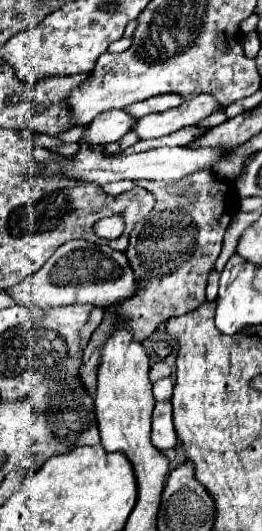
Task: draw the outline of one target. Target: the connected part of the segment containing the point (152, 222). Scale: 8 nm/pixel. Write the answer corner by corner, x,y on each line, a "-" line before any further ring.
208,168
192,172
178,182
140,180
136,182
136,186
146,188
156,198
152,212
134,226
126,250
134,274
140,280
140,292
136,292
136,298
128,298
128,304
118,304
116,308
106,310
102,324
92,334
84,350
78,376
90,396
96,394
100,336
104,336
104,330
108,332
108,328
112,328
112,312
128,316
128,328
134,330
138,342
144,342
168,318
188,314
204,304
208,274
214,268
214,262
222,250
224,232
238,212
236,208
240,206
240,196
234,182
216,178

